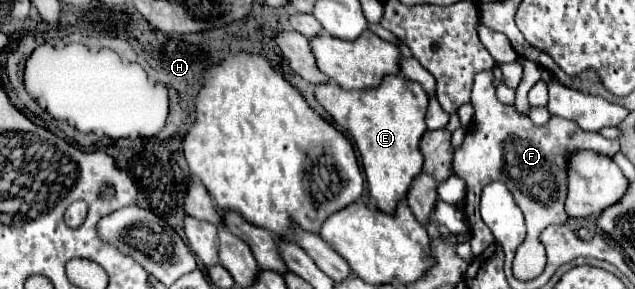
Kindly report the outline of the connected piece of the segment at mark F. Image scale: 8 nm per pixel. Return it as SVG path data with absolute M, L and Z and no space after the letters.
M479 71L475 75L471 89L471 105L475 109L475 121L467 129L463 145L455 149L453 171L467 183L467 199L465 199L467 203L463 211L467 215L467 223L473 235L471 237L473 255L481 255L493 243L491 231L479 215L481 191L485 185L501 181L515 197L515 203L519 205L527 221L529 237L523 241L521 247L529 247L531 263L543 263L543 245L539 241L541 231L549 225L565 225L569 221L569 215L565 213L565 199L567 199L567 167L571 155L581 149L589 149L599 155L613 157L619 151L619 141L605 139L599 133L583 131L577 123L557 115L553 115L549 123L541 127L533 125L529 117L519 115L511 105L499 103L491 71Z

